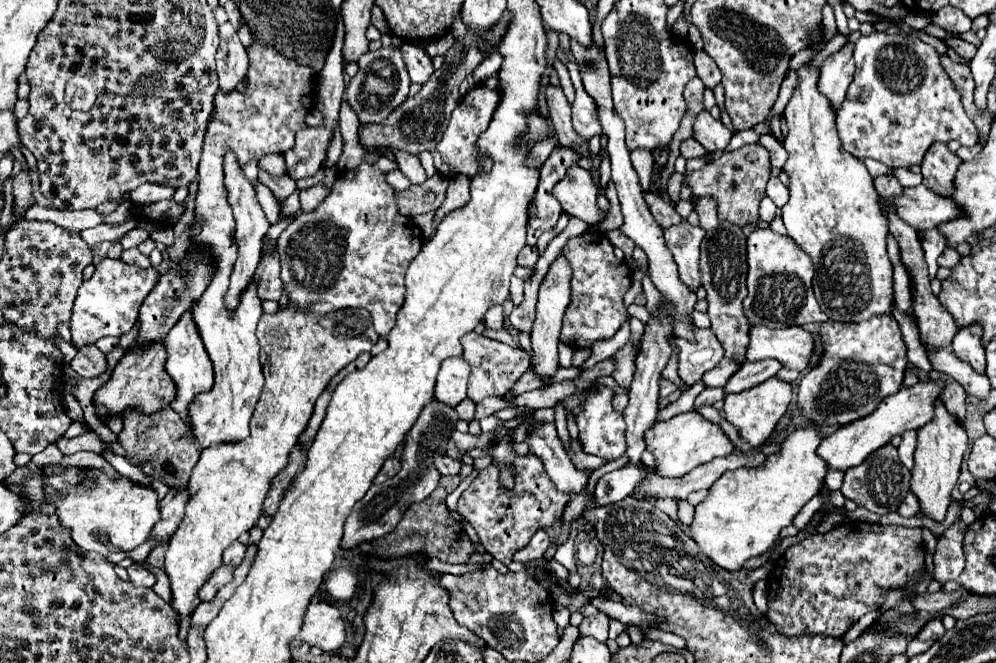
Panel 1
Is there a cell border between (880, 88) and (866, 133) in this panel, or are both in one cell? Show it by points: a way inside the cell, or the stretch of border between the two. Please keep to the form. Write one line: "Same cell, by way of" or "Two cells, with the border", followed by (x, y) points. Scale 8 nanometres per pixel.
Same cell, by way of (874, 136)

